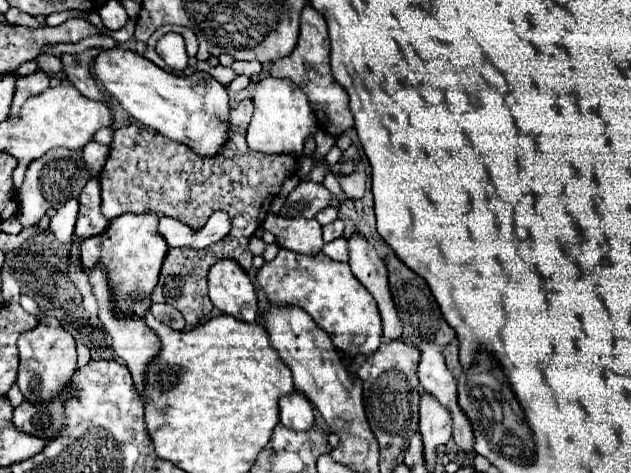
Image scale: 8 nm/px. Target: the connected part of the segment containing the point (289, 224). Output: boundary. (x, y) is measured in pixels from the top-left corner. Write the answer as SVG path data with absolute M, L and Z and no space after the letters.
M269 212L262 227L276 237L280 247L296 253L316 255L324 245L322 225L316 219L287 218Z

